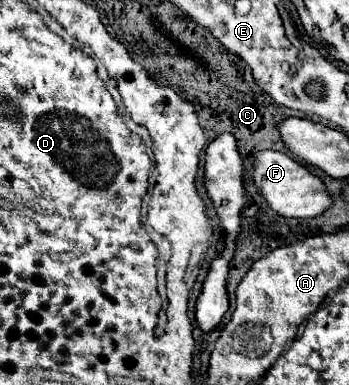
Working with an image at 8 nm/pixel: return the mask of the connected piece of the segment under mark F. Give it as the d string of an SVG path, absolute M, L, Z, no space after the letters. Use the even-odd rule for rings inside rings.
M261 151L253 167L253 181L259 187L263 199L269 203L269 207L283 217L297 217L297 219L319 217L333 205L333 199L325 183L317 175L307 171L301 163L291 159L287 153Z

